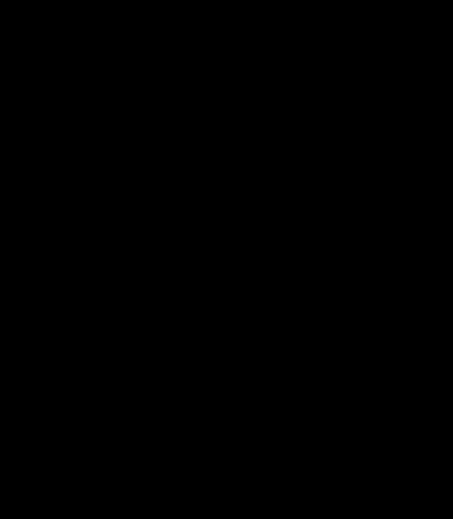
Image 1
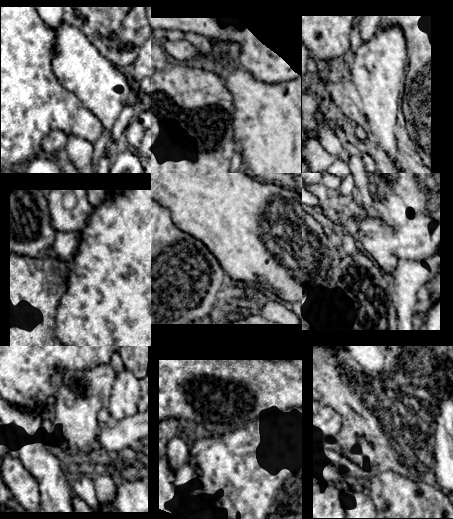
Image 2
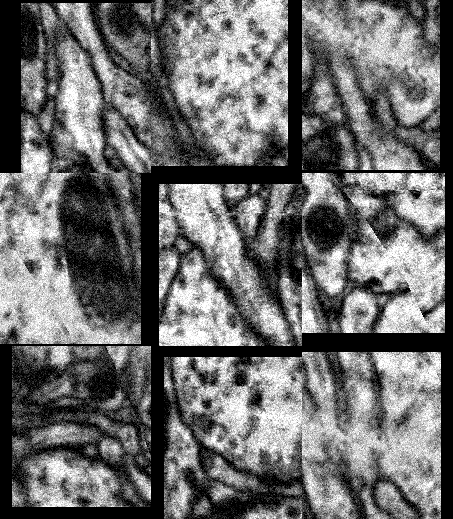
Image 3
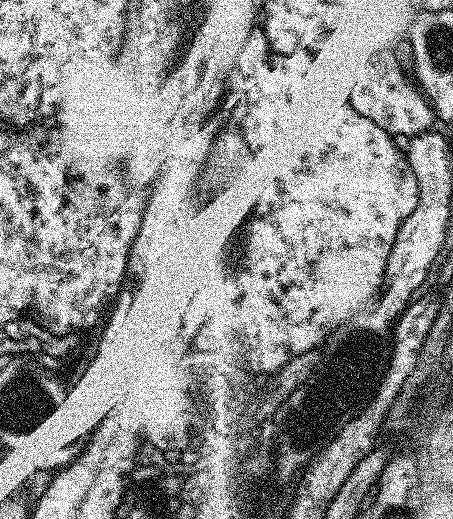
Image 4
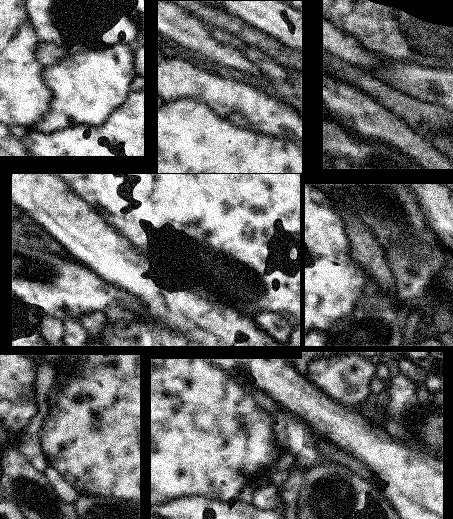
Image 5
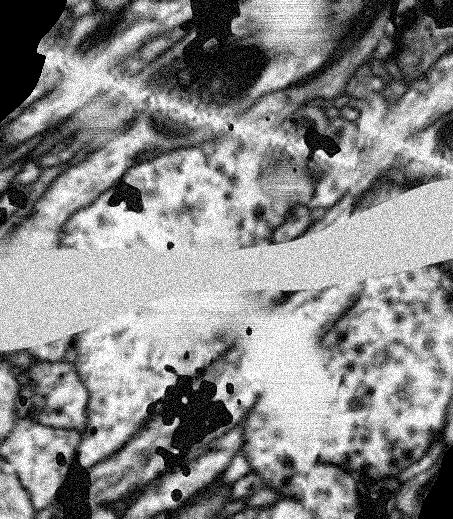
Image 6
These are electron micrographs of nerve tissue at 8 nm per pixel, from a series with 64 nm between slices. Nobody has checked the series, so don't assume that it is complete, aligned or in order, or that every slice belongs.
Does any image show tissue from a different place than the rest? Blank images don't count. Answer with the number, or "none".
2

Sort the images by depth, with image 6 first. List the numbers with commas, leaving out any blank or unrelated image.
6, 4, 5, 3

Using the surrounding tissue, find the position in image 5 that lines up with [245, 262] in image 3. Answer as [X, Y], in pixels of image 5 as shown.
[46, 215]

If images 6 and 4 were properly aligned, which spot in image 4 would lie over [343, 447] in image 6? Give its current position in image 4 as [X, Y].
[25, 147]

